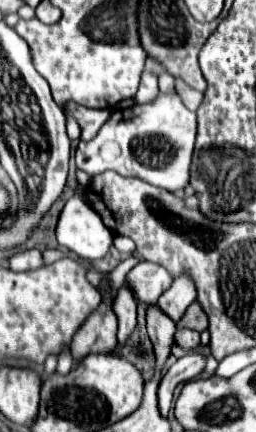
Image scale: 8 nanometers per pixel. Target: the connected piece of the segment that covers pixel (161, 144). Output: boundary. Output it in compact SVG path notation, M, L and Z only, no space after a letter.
M177 92L173 94L159 94L155 102L151 104L135 104L125 110L115 110L111 118L101 126L99 134L85 142L81 140L77 146L77 168L87 172L89 176L103 174L107 170L113 170L121 176L135 176L141 178L153 186L165 188L169 192L183 190L189 182L189 166L191 166L191 156L193 156L193 144L195 144L195 134L197 134L197 116L195 112L187 110Z

